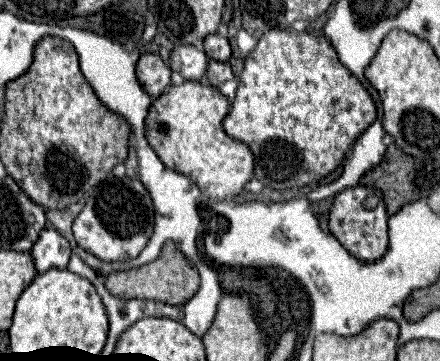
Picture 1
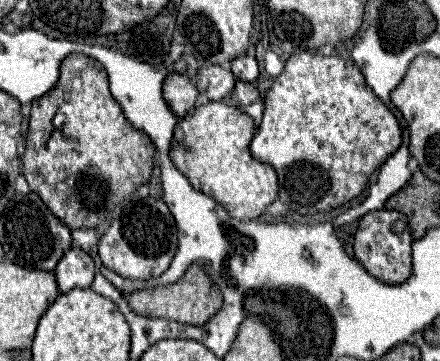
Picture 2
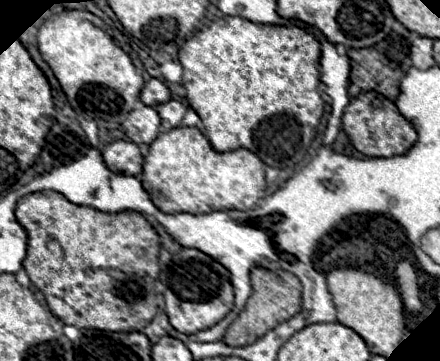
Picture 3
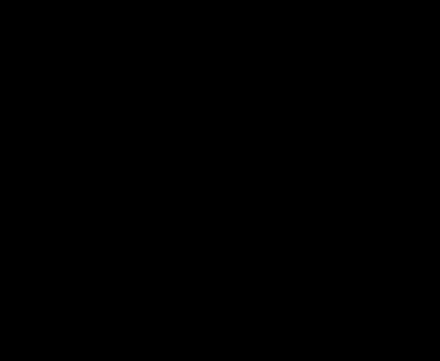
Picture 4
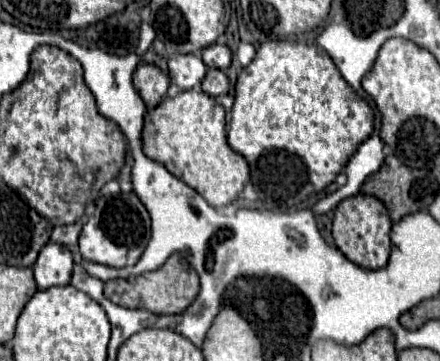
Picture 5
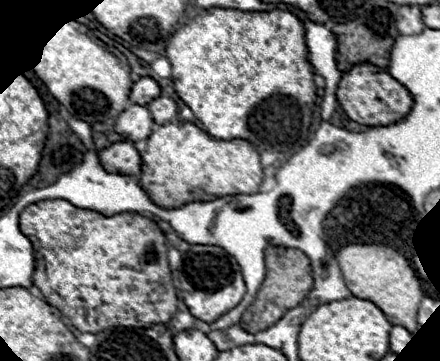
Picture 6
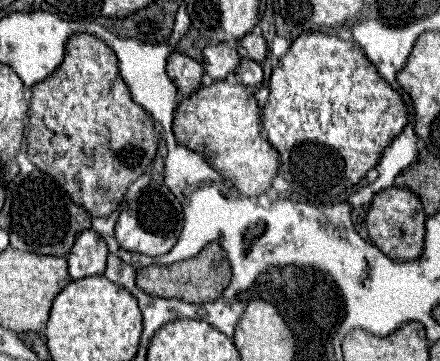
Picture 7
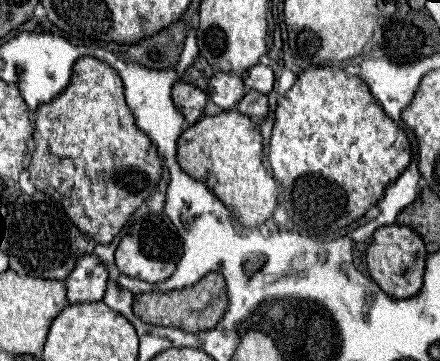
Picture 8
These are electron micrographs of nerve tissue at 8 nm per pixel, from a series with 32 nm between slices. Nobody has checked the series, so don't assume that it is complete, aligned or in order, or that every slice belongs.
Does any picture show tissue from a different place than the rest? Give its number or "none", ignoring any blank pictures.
none

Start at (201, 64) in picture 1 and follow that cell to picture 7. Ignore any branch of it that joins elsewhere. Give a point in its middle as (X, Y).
(220, 60)

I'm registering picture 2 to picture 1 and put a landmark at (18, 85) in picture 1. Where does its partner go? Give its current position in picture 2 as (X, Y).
(46, 104)

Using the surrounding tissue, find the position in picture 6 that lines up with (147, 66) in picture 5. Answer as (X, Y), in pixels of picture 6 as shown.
(107, 149)

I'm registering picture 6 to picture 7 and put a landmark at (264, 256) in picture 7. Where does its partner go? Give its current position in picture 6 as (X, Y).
(309, 218)

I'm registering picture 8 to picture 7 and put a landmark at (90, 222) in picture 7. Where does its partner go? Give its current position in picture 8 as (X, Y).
(91, 247)

